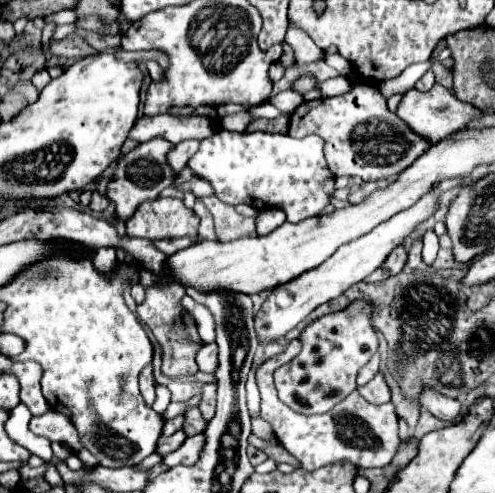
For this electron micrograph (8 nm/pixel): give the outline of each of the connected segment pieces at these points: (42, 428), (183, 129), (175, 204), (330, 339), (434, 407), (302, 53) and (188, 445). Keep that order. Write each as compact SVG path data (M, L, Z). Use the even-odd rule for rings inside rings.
M50 409L42 417L32 417L30 431L40 437L46 437L48 441L58 441L58 443L68 445L78 457L82 457L84 469L94 469L98 465L98 461L94 461L94 457L90 457L90 453L86 449L82 449L82 445L78 441L78 431L74 429L72 421L58 411Z
M140 117L134 125L130 139L140 143L150 141L154 137L162 137L170 143L180 143L186 139L206 139L218 131L218 125L204 117Z
M158 197L140 205L126 223L128 237L142 239L180 239L180 237L198 237L198 217L194 211L186 209L180 199Z
M358 297L346 309L330 311L300 333L302 351L274 371L278 397L290 409L302 415L318 415L330 411L338 401L346 399L356 389L356 375L378 351L378 335L372 325L374 305Z
M424 391L420 397L420 403L426 411L430 411L434 417L438 417L442 421L454 423L460 419L462 405L456 399L448 399L436 391Z
M292 25L288 27L286 33L286 43L294 49L294 65L296 67L304 67L310 65L314 61L320 61L324 57L324 51L312 43L312 39L306 33L300 33L298 29L294 29Z
M198 433L198 435L192 435L188 437L180 449L168 453L164 457L164 463L168 467L176 467L176 465L194 465L202 453L202 447L204 447L204 433Z

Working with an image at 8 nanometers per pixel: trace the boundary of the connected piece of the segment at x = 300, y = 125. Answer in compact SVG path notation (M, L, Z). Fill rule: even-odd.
M352 83L350 91L330 99L304 101L292 113L288 133L292 137L306 137L310 131L324 139L324 155L336 177L350 175L364 181L396 177L430 147L430 143L412 133L398 115L388 111L386 97L380 89L366 83Z

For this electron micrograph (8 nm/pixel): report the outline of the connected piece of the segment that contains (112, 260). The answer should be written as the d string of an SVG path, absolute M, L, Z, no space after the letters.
M98 247L94 253L94 265L98 271L110 273L116 267L116 249L114 247Z

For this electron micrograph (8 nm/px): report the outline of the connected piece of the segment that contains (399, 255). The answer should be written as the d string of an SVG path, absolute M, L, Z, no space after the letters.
M398 245L398 247L386 257L386 261L382 263L382 267L378 267L372 275L368 275L366 281L384 281L384 279L388 279L388 277L392 277L392 275L398 275L398 273L402 271L404 263L406 263L406 249L404 249L402 245Z

